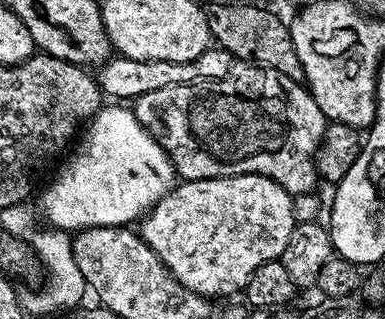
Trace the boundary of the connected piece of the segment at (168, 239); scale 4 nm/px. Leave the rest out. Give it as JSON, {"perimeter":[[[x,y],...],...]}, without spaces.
{"perimeter":[[[239,174],[233,178],[203,178],[202,180],[194,180],[193,182],[184,180],[173,186],[169,194],[162,196],[162,200],[155,202],[152,209],[139,219],[138,233],[143,238],[144,243],[162,260],[162,264],[166,269],[183,286],[190,288],[190,292],[202,294],[209,300],[215,299],[215,294],[239,295],[243,291],[244,285],[250,280],[250,276],[254,276],[254,272],[258,268],[262,268],[262,264],[277,261],[282,256],[282,252],[286,248],[286,243],[290,241],[290,232],[294,232],[297,224],[294,218],[294,204],[292,200],[293,195],[288,194],[286,188],[282,188],[278,183],[266,176],[258,176],[257,174]]]}

